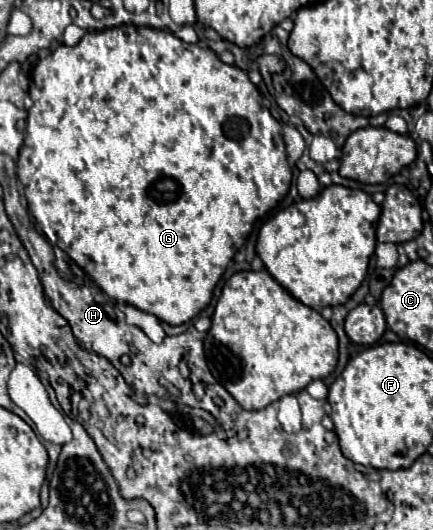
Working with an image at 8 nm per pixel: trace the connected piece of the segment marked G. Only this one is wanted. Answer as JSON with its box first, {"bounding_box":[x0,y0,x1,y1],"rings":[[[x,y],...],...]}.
{"bounding_box":[17,24,293,324],"rings":[[[123,24],[117,28],[87,32],[77,46],[61,44],[49,56],[41,58],[31,76],[29,96],[33,106],[29,108],[25,142],[19,150],[17,176],[25,186],[29,212],[47,240],[75,260],[75,264],[81,266],[111,300],[131,304],[167,324],[193,320],[211,302],[215,284],[235,252],[245,244],[255,220],[271,212],[287,196],[291,186],[293,172],[287,162],[281,124],[263,106],[257,86],[241,68],[223,64],[209,48],[187,44],[167,30]]]}

